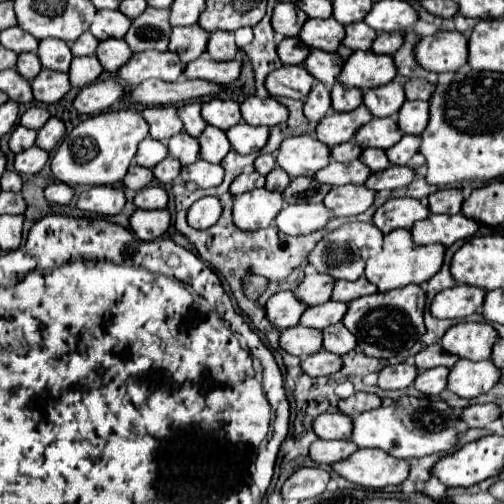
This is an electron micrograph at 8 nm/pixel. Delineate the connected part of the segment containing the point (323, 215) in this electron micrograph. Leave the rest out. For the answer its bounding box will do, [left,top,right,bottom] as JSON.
[276,203,332,235]

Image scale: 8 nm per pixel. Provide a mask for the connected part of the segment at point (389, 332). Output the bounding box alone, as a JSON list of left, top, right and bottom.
[344,285,426,359]

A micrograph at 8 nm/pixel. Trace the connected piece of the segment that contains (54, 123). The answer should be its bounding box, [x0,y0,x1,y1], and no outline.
[36,117,66,151]

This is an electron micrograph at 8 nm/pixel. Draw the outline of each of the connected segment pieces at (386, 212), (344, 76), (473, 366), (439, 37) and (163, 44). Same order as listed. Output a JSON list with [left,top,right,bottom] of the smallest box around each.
[[374,199,430,233],[340,51,396,89],[448,359,500,399],[416,31,468,73],[124,7,172,53]]

